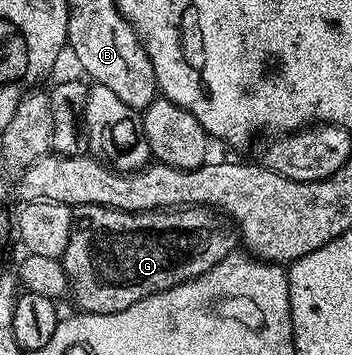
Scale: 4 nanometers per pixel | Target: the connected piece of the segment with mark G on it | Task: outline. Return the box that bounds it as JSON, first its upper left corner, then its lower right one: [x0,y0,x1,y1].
[60,205,239,315]

